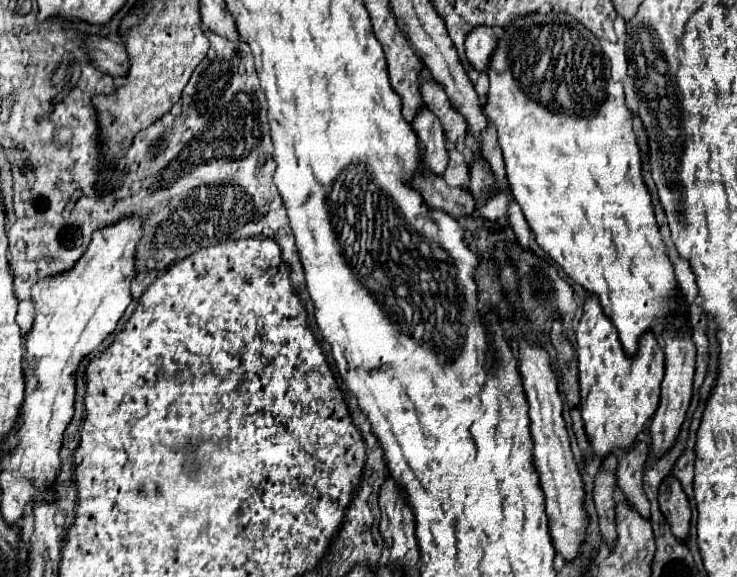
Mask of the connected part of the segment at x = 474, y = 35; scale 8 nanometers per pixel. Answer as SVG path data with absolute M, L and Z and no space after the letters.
M475 27L465 39L465 53L477 71L489 69L489 55L497 49L497 37L491 27Z

